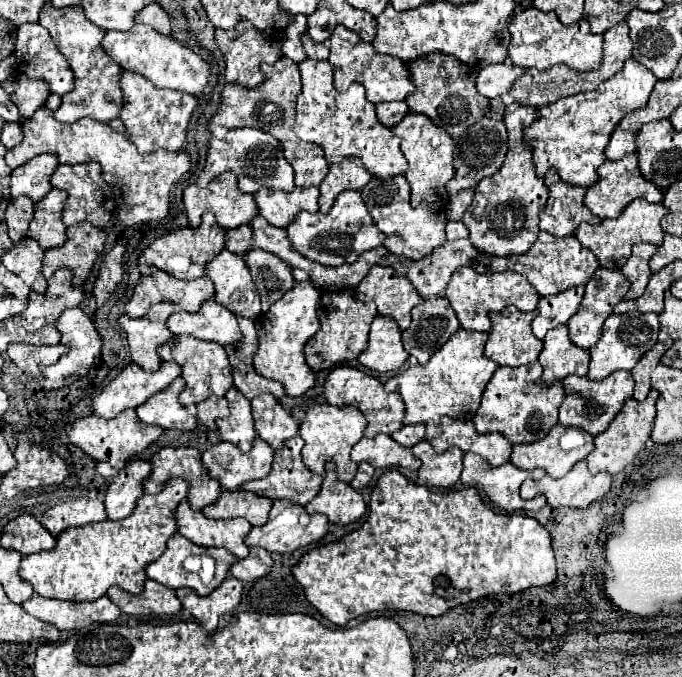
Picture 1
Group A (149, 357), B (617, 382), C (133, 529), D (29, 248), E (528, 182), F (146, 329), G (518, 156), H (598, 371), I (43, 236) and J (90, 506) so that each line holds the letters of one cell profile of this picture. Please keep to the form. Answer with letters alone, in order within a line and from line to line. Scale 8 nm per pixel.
A F
B
C
D
E G
H
I
J

